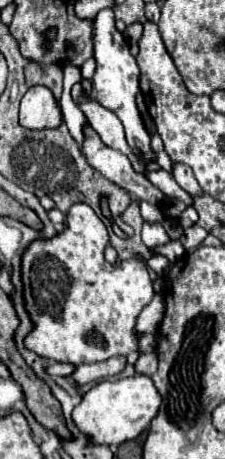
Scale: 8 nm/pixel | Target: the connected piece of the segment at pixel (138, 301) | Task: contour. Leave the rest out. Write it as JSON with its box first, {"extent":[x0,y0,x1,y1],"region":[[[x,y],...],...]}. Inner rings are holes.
{"extent":[22,203,154,365],"region":[[[74,203],[66,213],[64,225],[64,231],[56,233],[50,239],[34,239],[22,253],[22,297],[24,309],[32,319],[32,331],[26,335],[24,345],[40,357],[70,365],[96,363],[110,357],[126,357],[128,353],[138,349],[140,335],[134,331],[136,319],[154,297],[146,263],[140,259],[128,259],[110,265],[104,259],[104,249],[110,243],[108,227],[88,203]]]}

